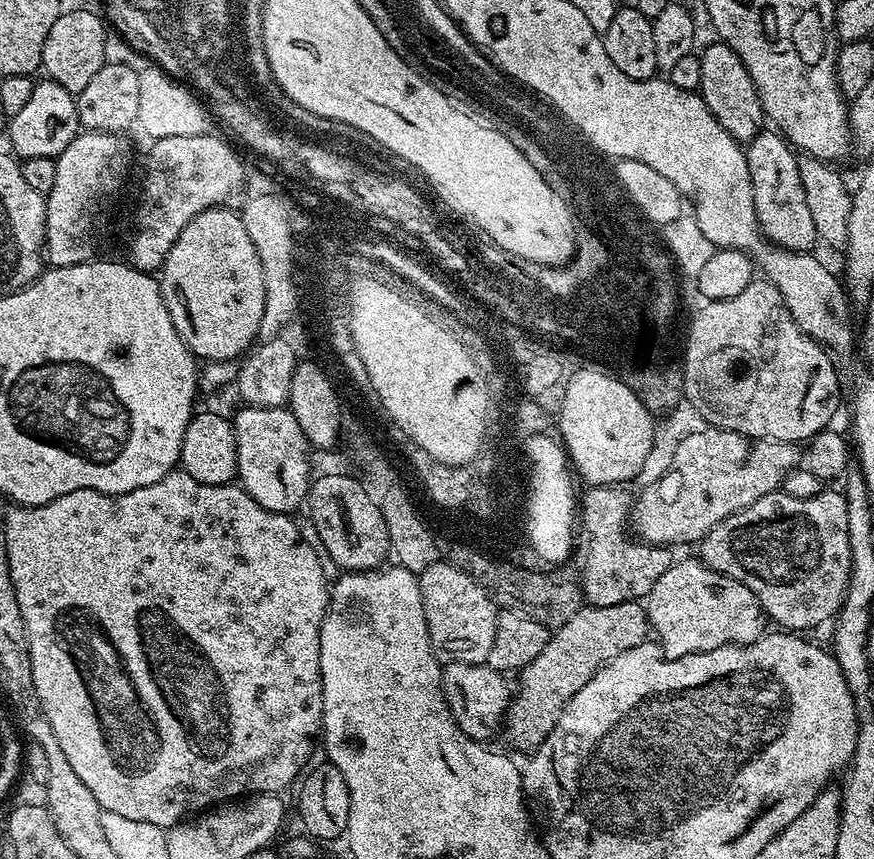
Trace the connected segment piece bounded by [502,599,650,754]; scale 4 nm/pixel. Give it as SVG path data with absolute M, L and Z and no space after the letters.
M635 599L614 606L583 606L578 608L561 628L551 633L538 658L521 668L518 673L520 689L515 689L504 713L502 736L512 748L523 754L531 754L542 746L542 742L558 726L565 706L594 678L599 668L618 658L626 650L645 643L650 636L648 614L643 603Z

